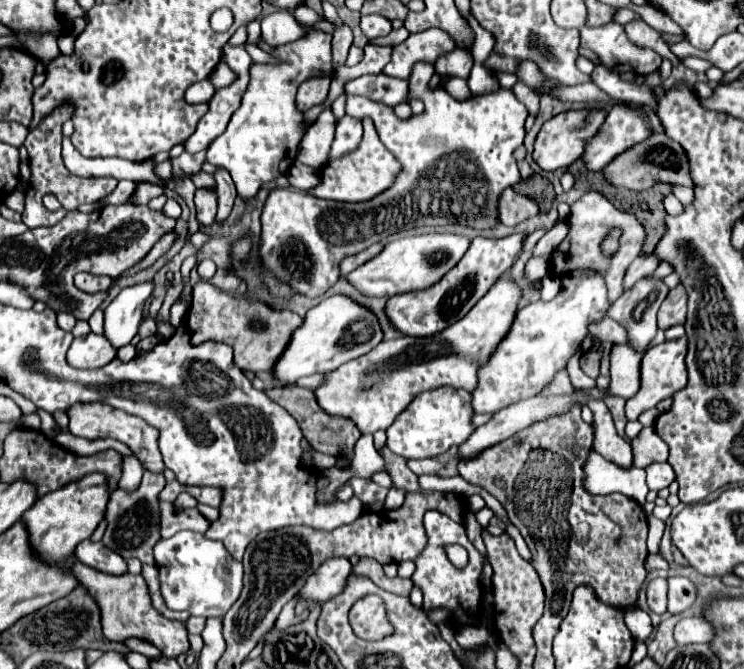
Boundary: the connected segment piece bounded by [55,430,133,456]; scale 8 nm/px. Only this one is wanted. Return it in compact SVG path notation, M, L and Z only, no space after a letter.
M61 430L57 436L55 436L55 442L69 450L69 452L75 452L75 454L81 454L81 456L89 456L89 454L95 454L99 450L107 450L107 448L113 448L117 452L121 452L123 456L133 456L133 452L129 452L129 448L125 448L125 444L121 444L119 440L113 440L113 438L105 438L105 440L85 440L85 438L77 438L73 434L69 434L67 430Z

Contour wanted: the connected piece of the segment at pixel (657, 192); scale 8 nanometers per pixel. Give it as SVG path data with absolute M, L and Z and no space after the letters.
M661 182L655 184L651 190L645 192L629 192L613 186L603 188L603 196L607 196L619 210L631 212L637 220L641 220L643 228L647 230L645 244L641 252L653 252L657 240L663 236L665 230L665 208L663 208L663 194L671 192L671 186Z

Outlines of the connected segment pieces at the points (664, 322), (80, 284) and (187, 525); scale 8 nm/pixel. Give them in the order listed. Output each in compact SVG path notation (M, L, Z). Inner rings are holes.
M679 284L673 290L669 290L669 296L659 308L659 328L667 330L675 324L683 324L685 312L687 312L687 294L685 288Z
M89 272L85 274L77 274L75 276L75 286L83 292L101 292L101 290L107 290L111 286L111 278L109 276L93 276Z
M161 502L161 536L171 538L181 530L205 532L209 528L209 520L205 520L197 508L177 510L169 502Z

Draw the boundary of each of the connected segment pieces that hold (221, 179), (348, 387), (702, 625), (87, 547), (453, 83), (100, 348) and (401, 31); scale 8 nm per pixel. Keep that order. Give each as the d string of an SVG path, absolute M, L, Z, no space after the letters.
M217 168L213 174L215 182L217 182L217 196L219 196L219 212L217 212L217 220L225 220L233 208L233 202L237 198L237 190L235 184L229 176L229 172L225 168Z
M509 278L497 280L467 316L443 332L427 338L401 336L395 340L383 340L369 354L329 372L313 390L317 404L331 416L353 420L361 434L375 434L377 430L387 430L421 392L441 386L473 390L477 386L475 370L491 356L493 348L507 334L515 318L519 298L521 290L515 282Z
M701 616L683 618L675 626L675 640L679 646L709 642L713 639L714 634L715 629L709 620L701 620Z
M83 540L81 544L77 544L73 556L79 562L83 562L83 564L95 568L95 570L101 570L105 574L117 574L119 576L119 574L127 572L125 560L119 554L115 554L113 550L105 548L101 542Z
M439 76L439 78L441 78L443 90L447 94L451 94L455 100L467 100L471 96L465 80L461 80L461 78L445 78L445 76Z
M95 332L75 338L67 352L67 360L75 368L101 368L101 366L109 364L115 356L117 356L117 352L109 344L109 340Z
M402 26L399 29L392 30L387 36L385 37L379 37L375 38L373 40L369 40L369 42L379 45L387 45L387 46L397 46L397 44L400 44L404 40L406 40L409 36L409 32L407 29Z

